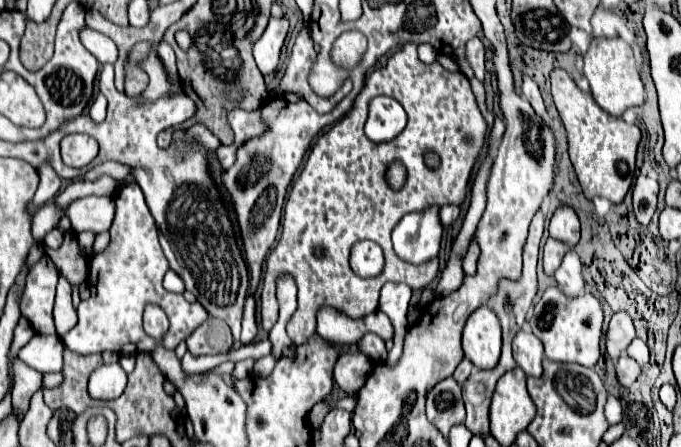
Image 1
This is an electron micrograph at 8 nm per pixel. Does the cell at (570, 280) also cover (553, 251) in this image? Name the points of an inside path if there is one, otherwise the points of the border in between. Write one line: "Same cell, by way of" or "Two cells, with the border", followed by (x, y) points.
Two cells, with the border (554, 276), (555, 271), (559, 268), (559, 265), (563, 260), (563, 257), (567, 254), (567, 251), (570, 251), (570, 248)

